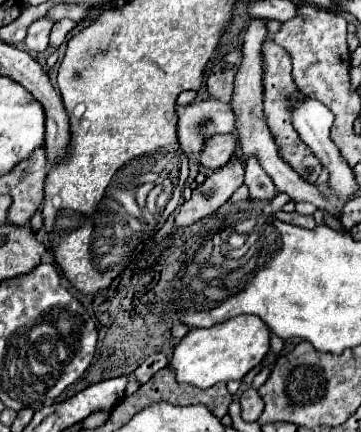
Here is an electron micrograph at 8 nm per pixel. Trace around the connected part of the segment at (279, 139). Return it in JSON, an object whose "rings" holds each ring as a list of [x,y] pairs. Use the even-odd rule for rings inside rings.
{"rings":[[[271,36],[267,38],[267,42],[263,44],[263,62],[265,62],[265,74],[263,74],[263,86],[265,86],[265,116],[267,116],[267,124],[269,130],[275,138],[275,144],[279,148],[279,156],[307,182],[315,184],[317,176],[319,176],[319,160],[317,156],[311,152],[309,146],[305,146],[305,142],[299,138],[299,134],[295,132],[293,124],[291,124],[291,98],[295,98],[297,102],[305,100],[305,94],[295,86],[295,80],[291,76],[291,64],[289,64],[289,54],[277,46]]]}

